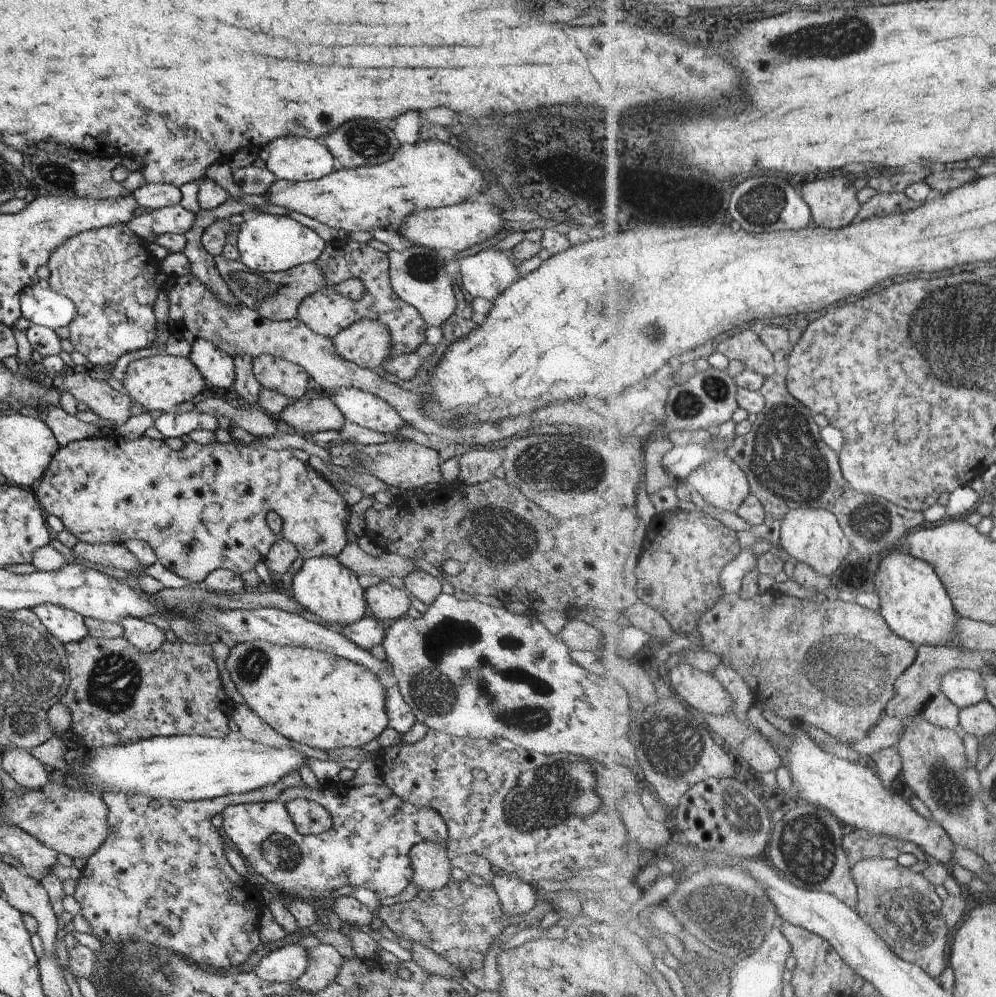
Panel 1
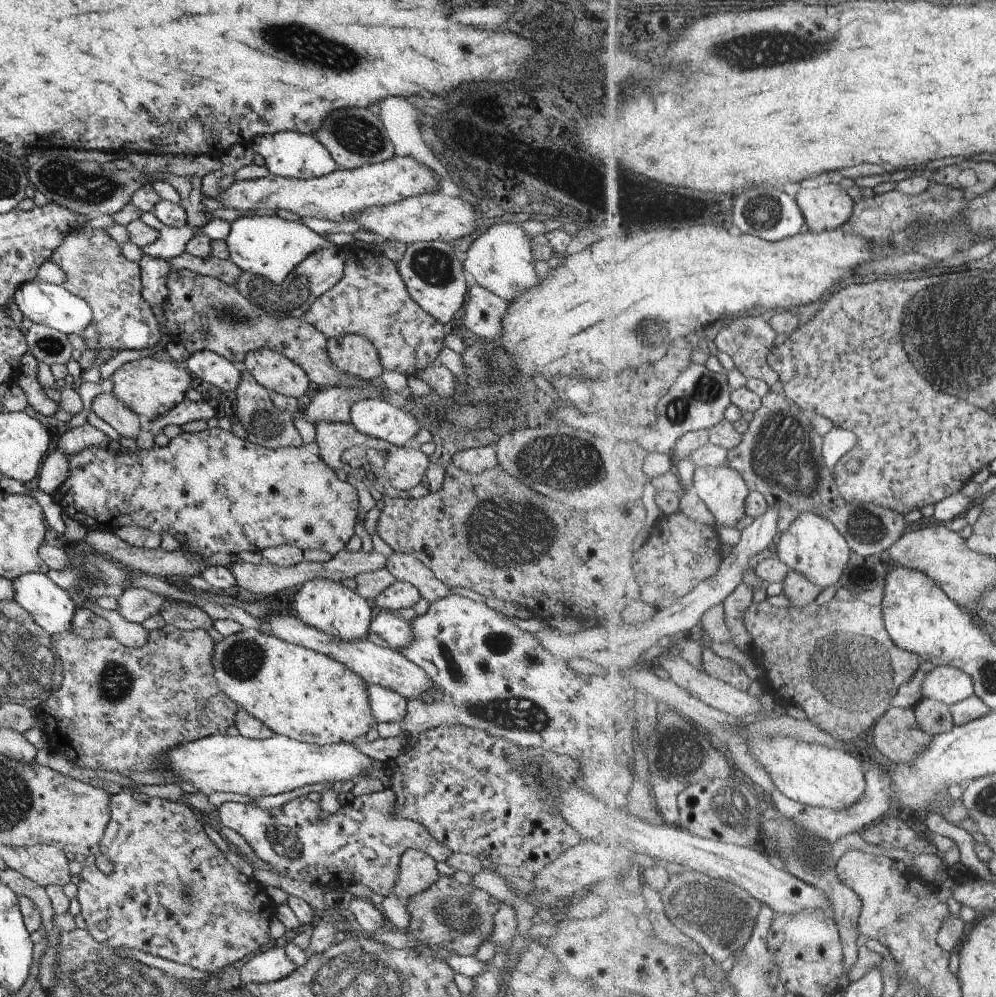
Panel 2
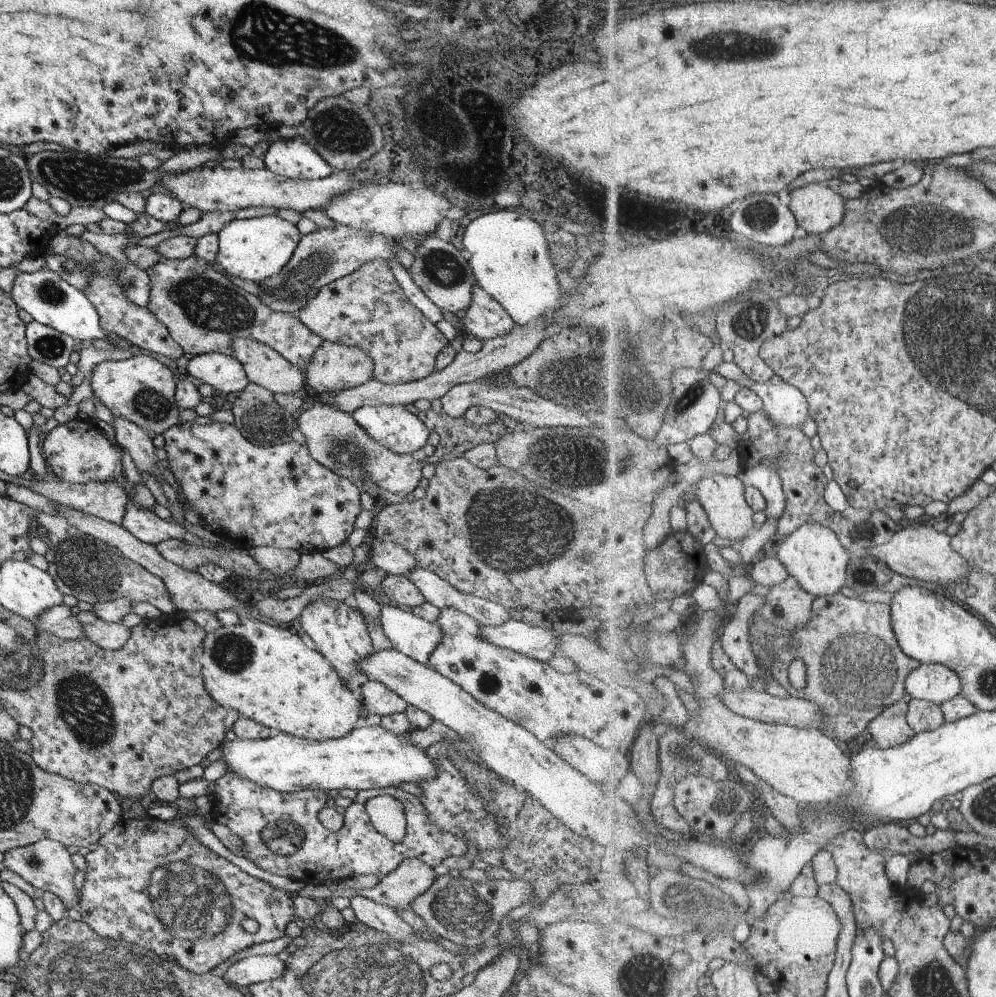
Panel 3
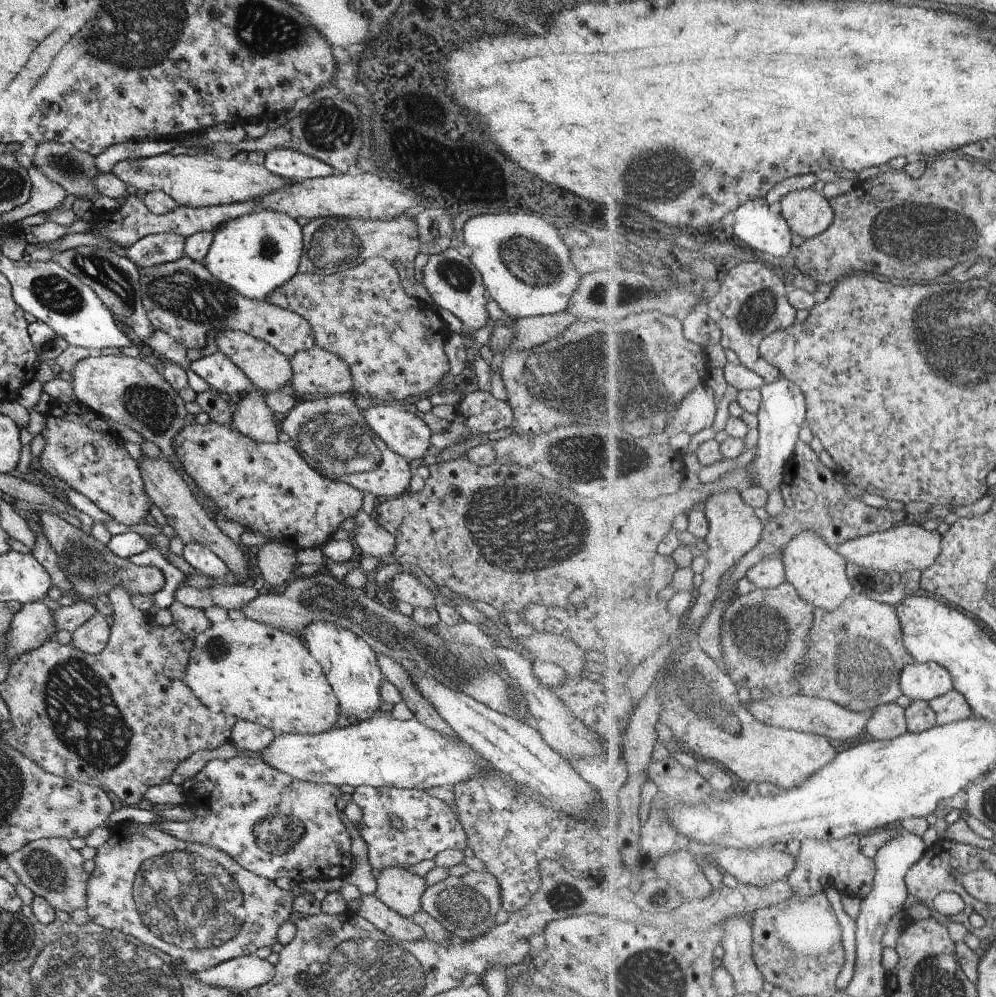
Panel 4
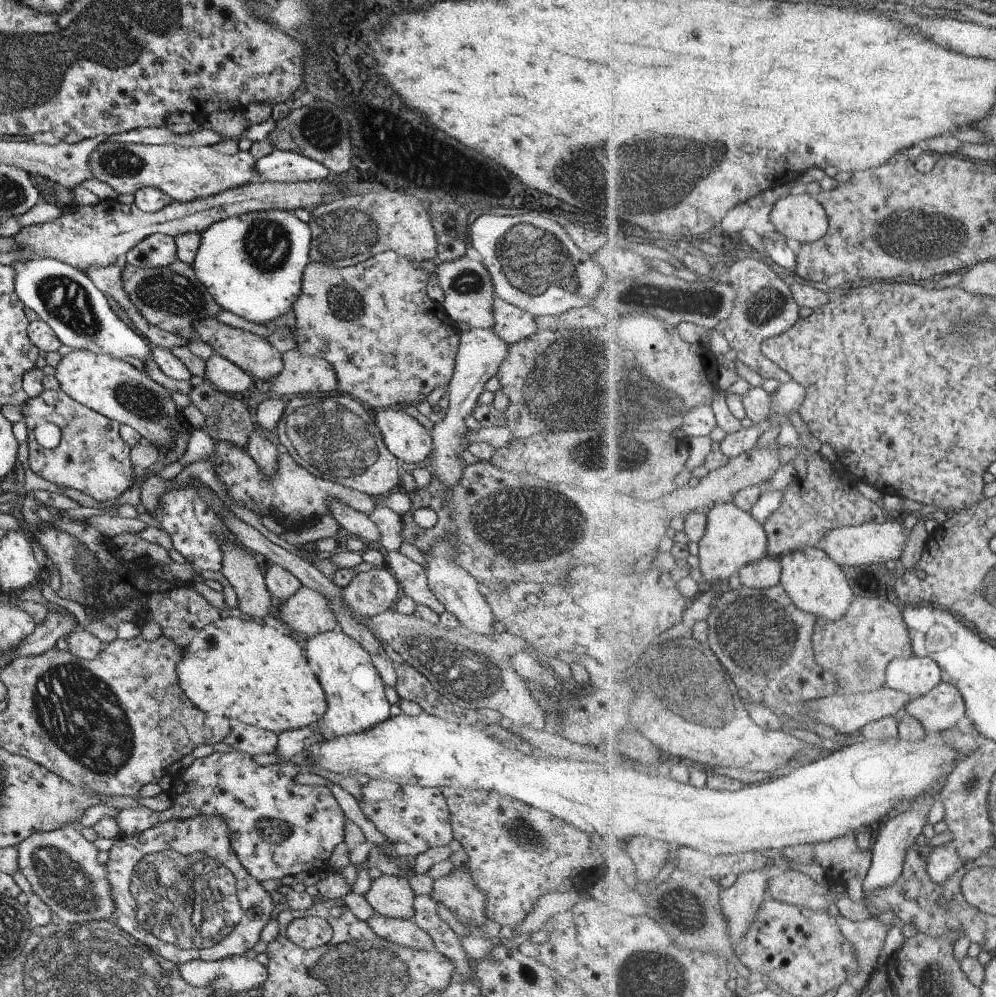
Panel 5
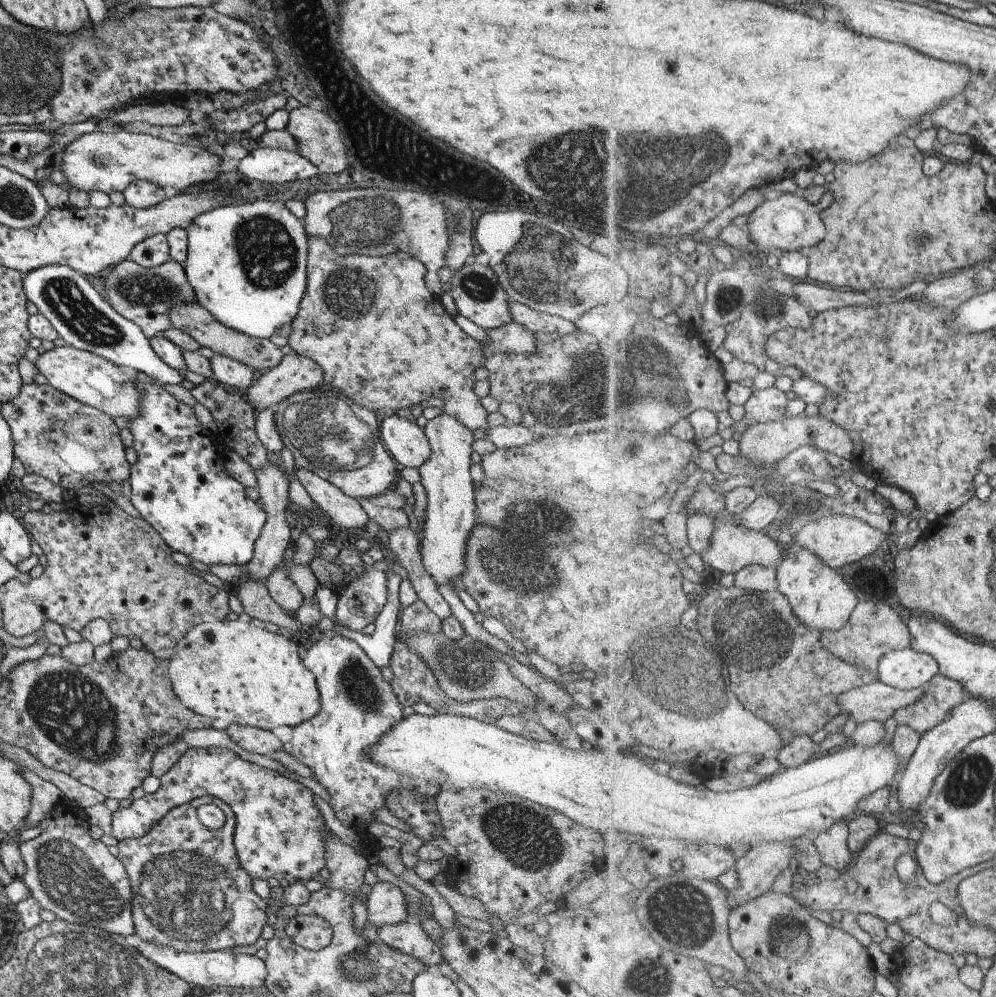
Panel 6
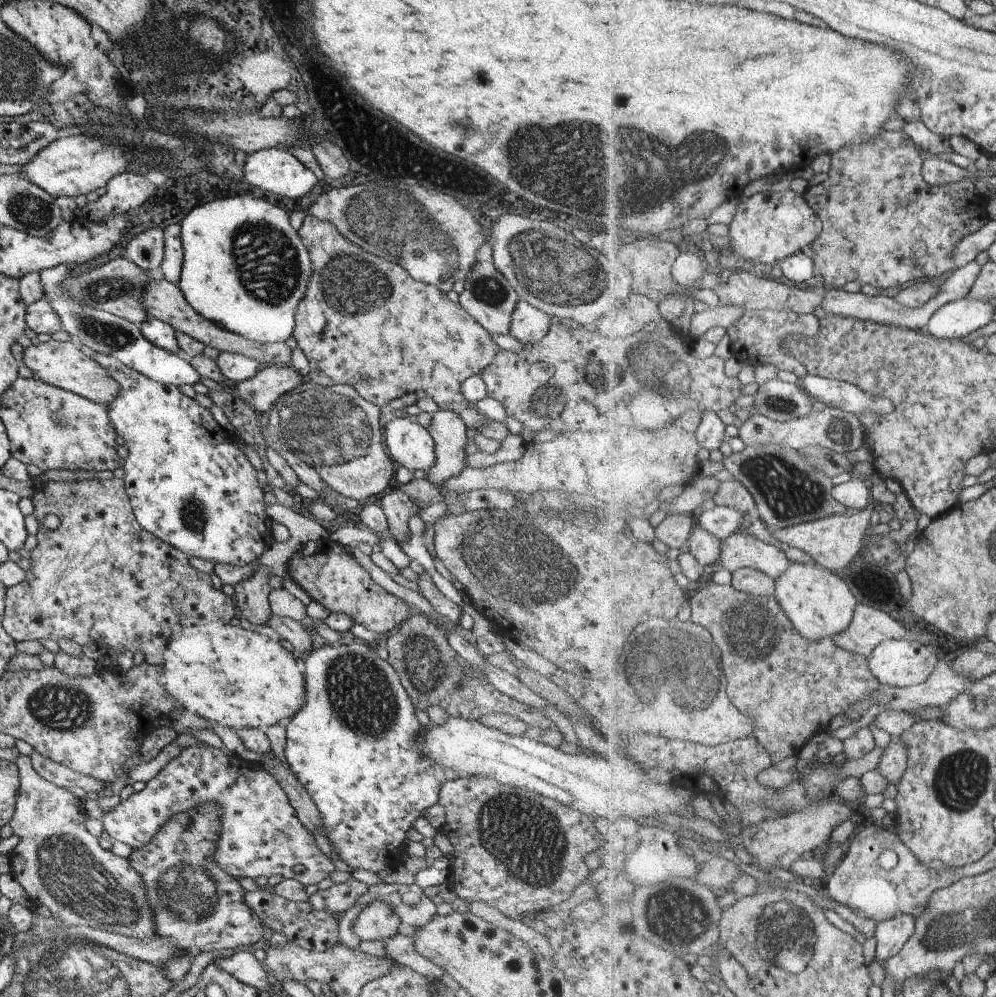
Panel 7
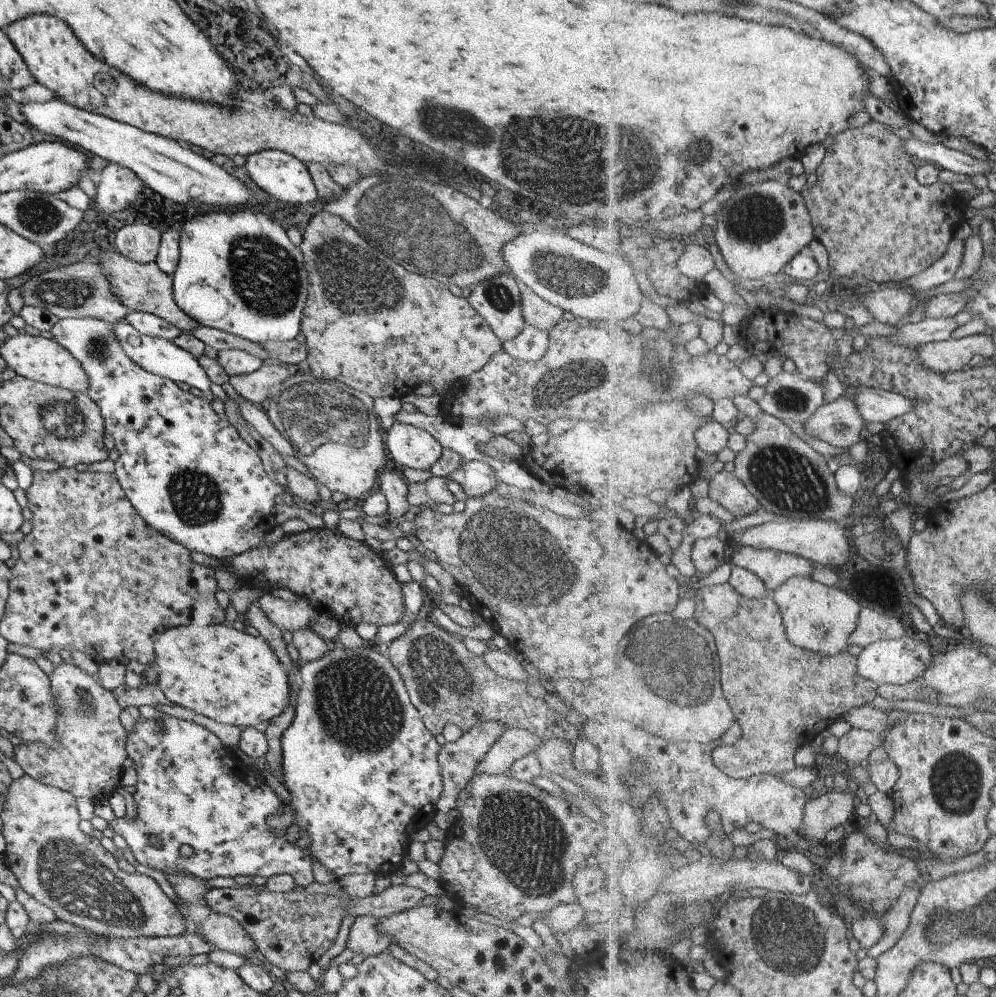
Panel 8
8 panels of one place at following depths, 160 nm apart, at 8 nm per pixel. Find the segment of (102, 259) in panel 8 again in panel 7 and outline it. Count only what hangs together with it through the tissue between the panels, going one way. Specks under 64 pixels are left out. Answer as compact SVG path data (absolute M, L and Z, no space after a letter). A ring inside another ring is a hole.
M165 279L148 280L142 292L142 305L146 310L147 317L160 320L172 326L175 331L190 336L197 342L203 343L204 346L216 348L221 353L223 351L237 353L257 361L261 366L290 364L289 355L291 349L284 343L258 343L257 341L243 338L238 334L230 333L219 325L214 325L211 321L197 314L197 312L189 306L189 303L181 294L179 287L174 286L174 284L167 282Z

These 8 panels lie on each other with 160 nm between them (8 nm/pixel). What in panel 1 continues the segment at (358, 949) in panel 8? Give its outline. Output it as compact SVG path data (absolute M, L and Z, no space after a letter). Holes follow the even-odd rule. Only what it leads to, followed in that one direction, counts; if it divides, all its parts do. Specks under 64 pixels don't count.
M423 841L414 844L409 856L412 868L410 882L419 890L439 890L451 880L449 871L452 869L452 855L445 842Z

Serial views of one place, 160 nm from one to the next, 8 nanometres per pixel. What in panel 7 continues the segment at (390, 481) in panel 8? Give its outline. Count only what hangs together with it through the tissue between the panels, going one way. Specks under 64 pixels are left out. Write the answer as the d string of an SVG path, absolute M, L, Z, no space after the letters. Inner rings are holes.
M392 484L379 496L379 507L385 515L391 536L397 543L406 541L410 536L407 520L417 514L420 506L414 505L406 494Z

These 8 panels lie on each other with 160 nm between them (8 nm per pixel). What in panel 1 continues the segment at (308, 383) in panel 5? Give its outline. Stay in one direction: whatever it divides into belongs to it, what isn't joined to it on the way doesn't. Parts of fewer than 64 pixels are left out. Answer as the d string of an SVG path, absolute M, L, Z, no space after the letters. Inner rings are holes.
M373 319L352 322L332 338L332 343L341 358L362 369L379 366L390 354L388 328Z

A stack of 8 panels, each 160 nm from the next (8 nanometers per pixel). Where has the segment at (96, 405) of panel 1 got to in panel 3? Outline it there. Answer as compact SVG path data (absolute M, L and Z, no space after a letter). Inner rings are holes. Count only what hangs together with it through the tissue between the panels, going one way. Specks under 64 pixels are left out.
M113 416L112 427L117 446L129 452L136 469L149 472L158 481L154 475L155 468L153 468L157 462L153 454L154 447L145 431L120 416Z

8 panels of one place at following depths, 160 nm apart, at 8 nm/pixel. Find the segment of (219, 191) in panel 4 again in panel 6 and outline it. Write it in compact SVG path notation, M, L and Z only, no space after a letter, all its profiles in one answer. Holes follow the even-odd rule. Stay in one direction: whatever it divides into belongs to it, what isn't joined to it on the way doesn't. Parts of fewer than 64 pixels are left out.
M119 130L115 133L101 133L93 131L79 138L72 140L64 148L60 170L63 171L67 184L67 191L70 188L89 191L101 191L109 195L110 192L122 192L129 184L135 181L147 181L154 185L160 186L167 194L175 192L183 193L185 190L195 190L195 184L211 182L217 174L221 172L221 156L218 151L211 152L199 144L181 144L172 143L162 138L155 138L145 133L131 133Z

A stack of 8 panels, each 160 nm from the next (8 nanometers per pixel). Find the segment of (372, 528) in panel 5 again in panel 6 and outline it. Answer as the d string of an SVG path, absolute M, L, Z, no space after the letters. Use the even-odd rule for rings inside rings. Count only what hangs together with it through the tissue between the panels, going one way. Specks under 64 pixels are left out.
M295 469L295 476L327 520L340 526L344 531L348 528L362 528L367 524L368 516L357 499L346 497L341 490L333 486L328 480L319 478L307 469Z

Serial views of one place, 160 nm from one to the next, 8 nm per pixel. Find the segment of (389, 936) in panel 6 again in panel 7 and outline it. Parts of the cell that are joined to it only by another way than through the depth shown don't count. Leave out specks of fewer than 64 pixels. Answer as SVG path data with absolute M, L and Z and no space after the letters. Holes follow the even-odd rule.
M395 933L390 936L384 950L386 956L393 959L399 966L414 970L426 978L435 979L443 974L443 969L422 957L415 950L414 940L409 934Z

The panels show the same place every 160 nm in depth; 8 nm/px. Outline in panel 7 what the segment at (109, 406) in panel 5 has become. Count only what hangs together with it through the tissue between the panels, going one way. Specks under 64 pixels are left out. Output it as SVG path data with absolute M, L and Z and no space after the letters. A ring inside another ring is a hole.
M72 341L33 342L31 346L22 348L21 362L31 370L35 378L105 407L119 394L119 385L115 380Z

